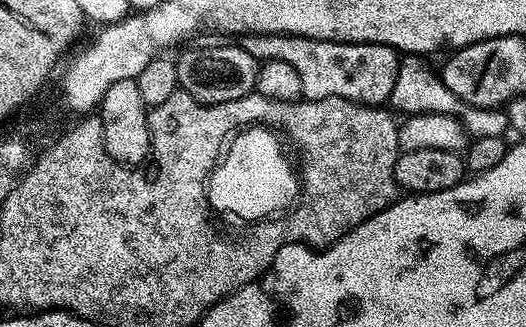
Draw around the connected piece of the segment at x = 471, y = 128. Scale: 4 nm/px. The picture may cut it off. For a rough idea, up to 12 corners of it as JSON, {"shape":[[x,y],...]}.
{"shape":[[416,57],[401,58],[391,106],[451,115],[472,139],[509,130],[508,112],[465,105]]}

